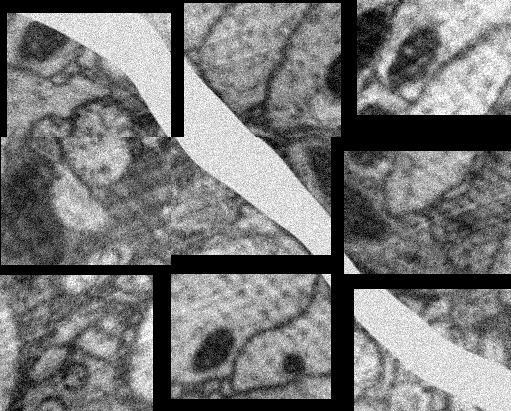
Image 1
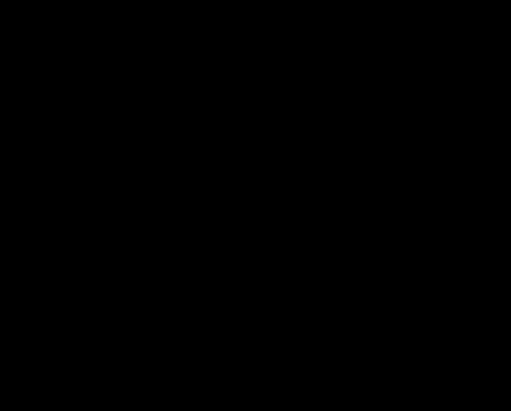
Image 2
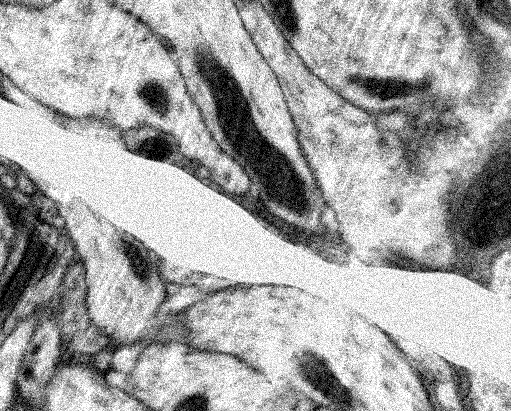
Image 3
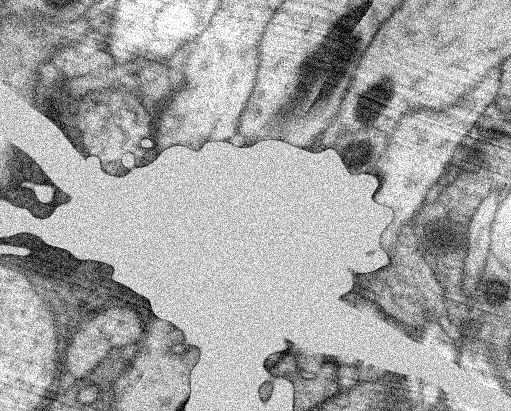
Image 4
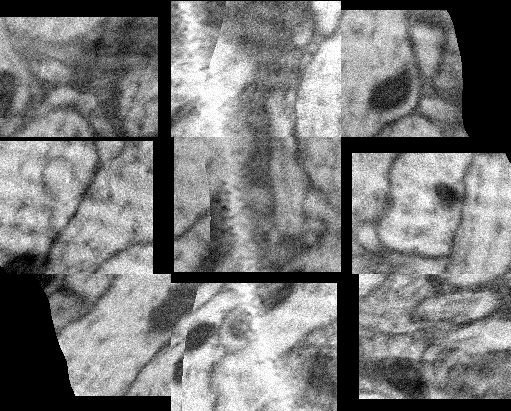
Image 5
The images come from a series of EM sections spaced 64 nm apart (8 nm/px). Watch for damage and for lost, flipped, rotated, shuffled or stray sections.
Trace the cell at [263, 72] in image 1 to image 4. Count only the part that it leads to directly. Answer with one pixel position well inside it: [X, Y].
[192, 130]

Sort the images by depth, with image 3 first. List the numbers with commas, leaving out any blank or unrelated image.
3, 5, 4, 1

